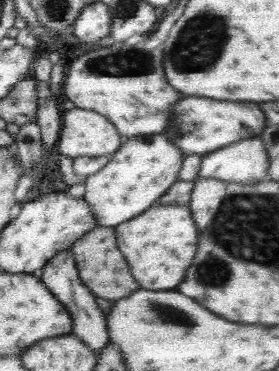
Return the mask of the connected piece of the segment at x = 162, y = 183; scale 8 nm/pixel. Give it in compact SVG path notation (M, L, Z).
M162 133L123 137L120 149L97 174L86 178L84 199L91 205L98 224L119 227L158 203L179 178L184 154Z

